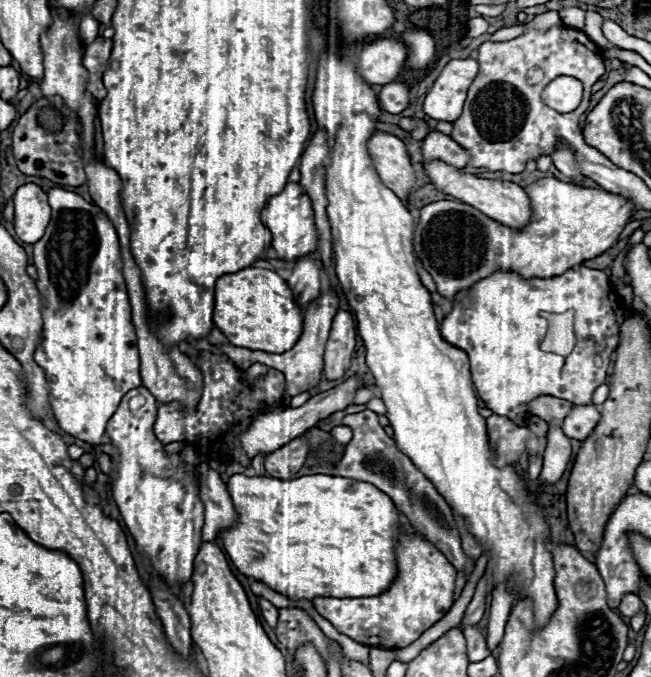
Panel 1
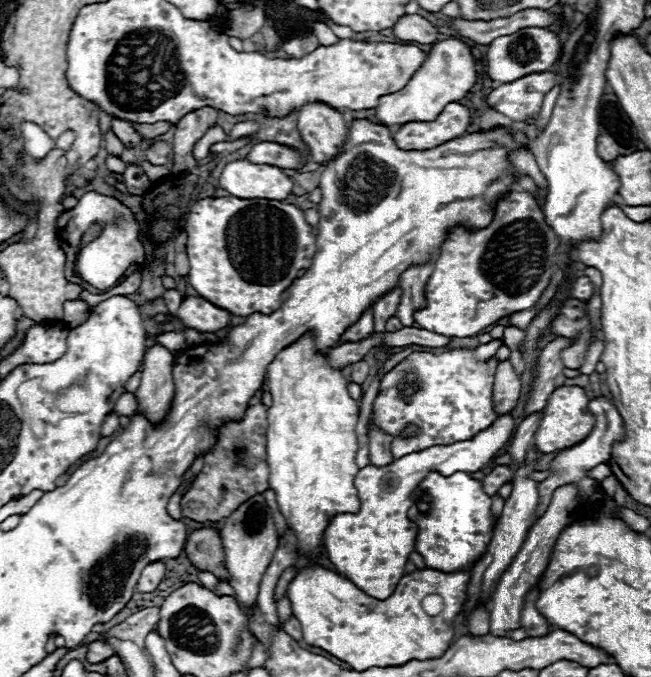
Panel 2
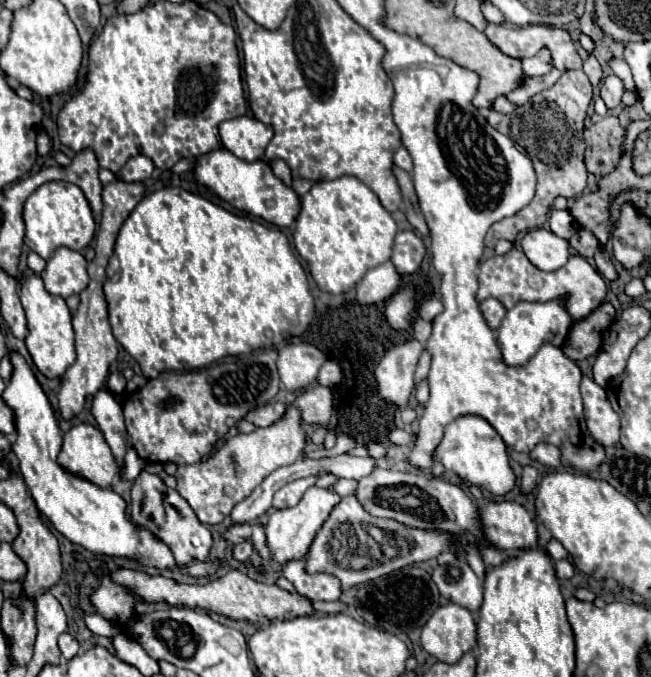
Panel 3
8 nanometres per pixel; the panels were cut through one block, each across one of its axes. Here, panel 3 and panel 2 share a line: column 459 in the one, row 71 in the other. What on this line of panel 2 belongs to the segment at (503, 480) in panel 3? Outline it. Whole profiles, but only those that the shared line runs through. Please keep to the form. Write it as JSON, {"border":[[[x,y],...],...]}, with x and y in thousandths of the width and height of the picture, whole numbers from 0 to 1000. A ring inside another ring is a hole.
{"border":[[[707,56],[679,59],[667,65],[667,71],[657,77],[657,89],[645,97],[639,112],[633,112],[633,118],[618,133],[581,145],[575,171],[593,189],[621,186],[627,180],[667,177],[685,154],[713,145],[728,127],[728,121],[731,121],[731,103],[728,103],[728,83],[722,77],[722,68],[713,65]]]}

